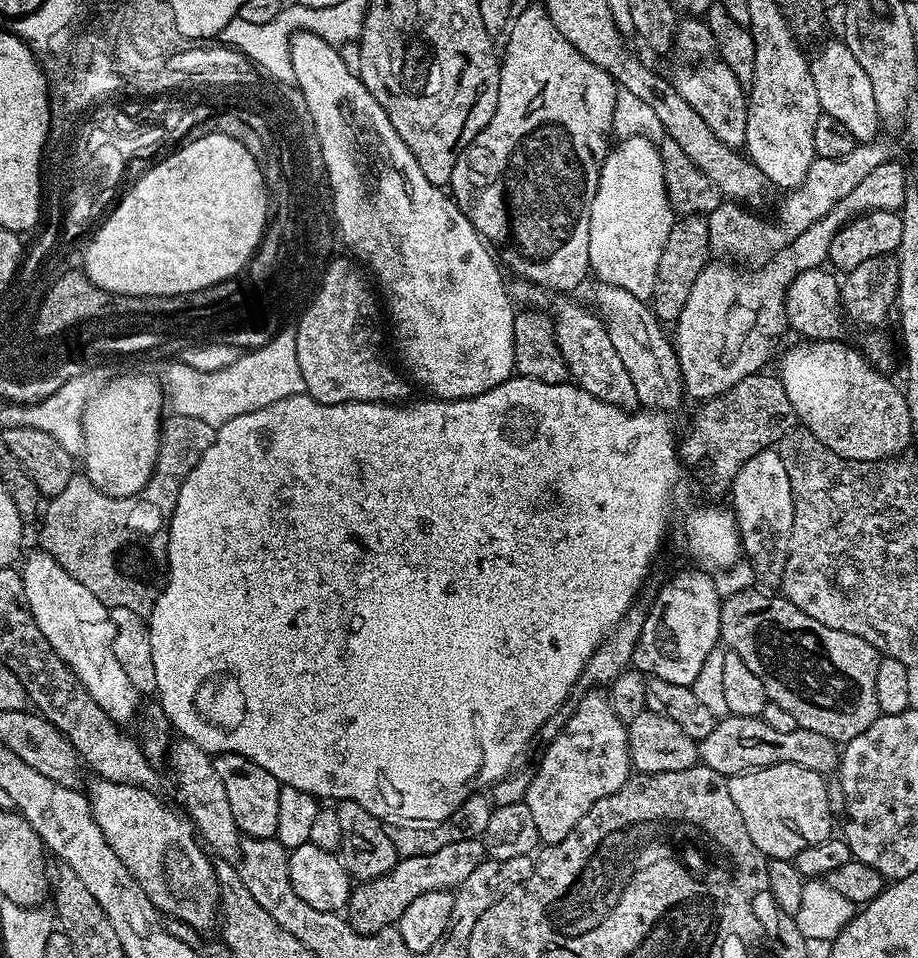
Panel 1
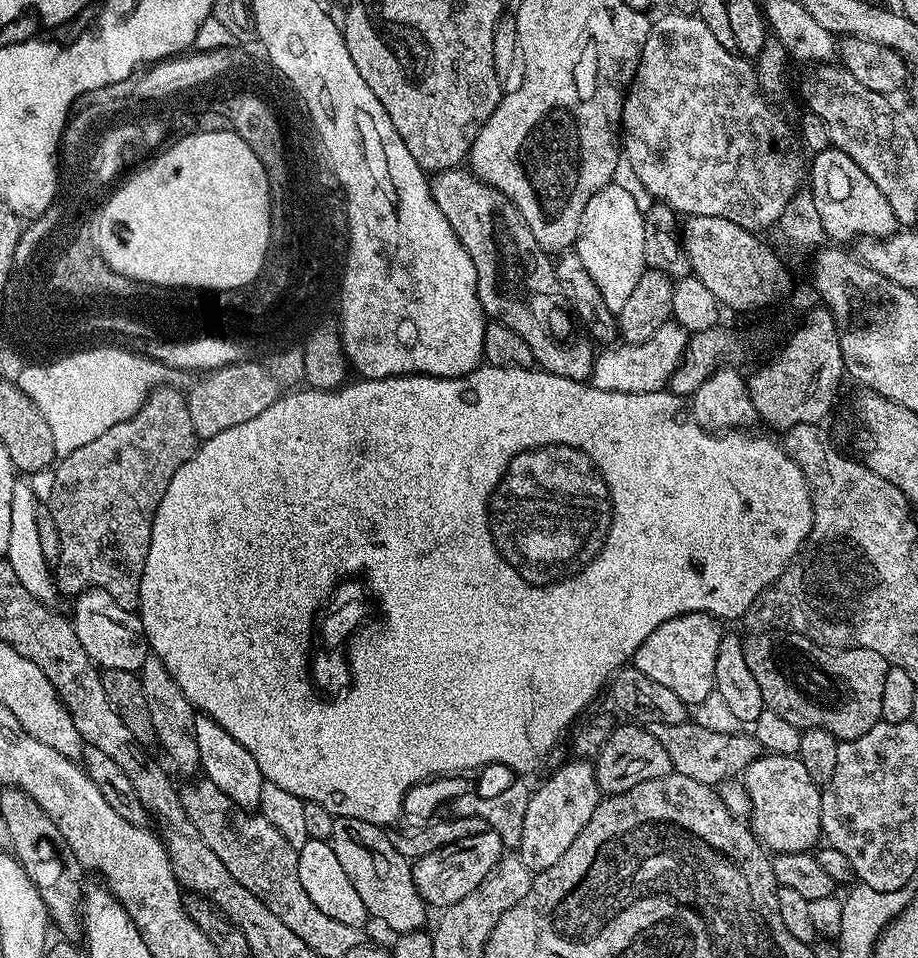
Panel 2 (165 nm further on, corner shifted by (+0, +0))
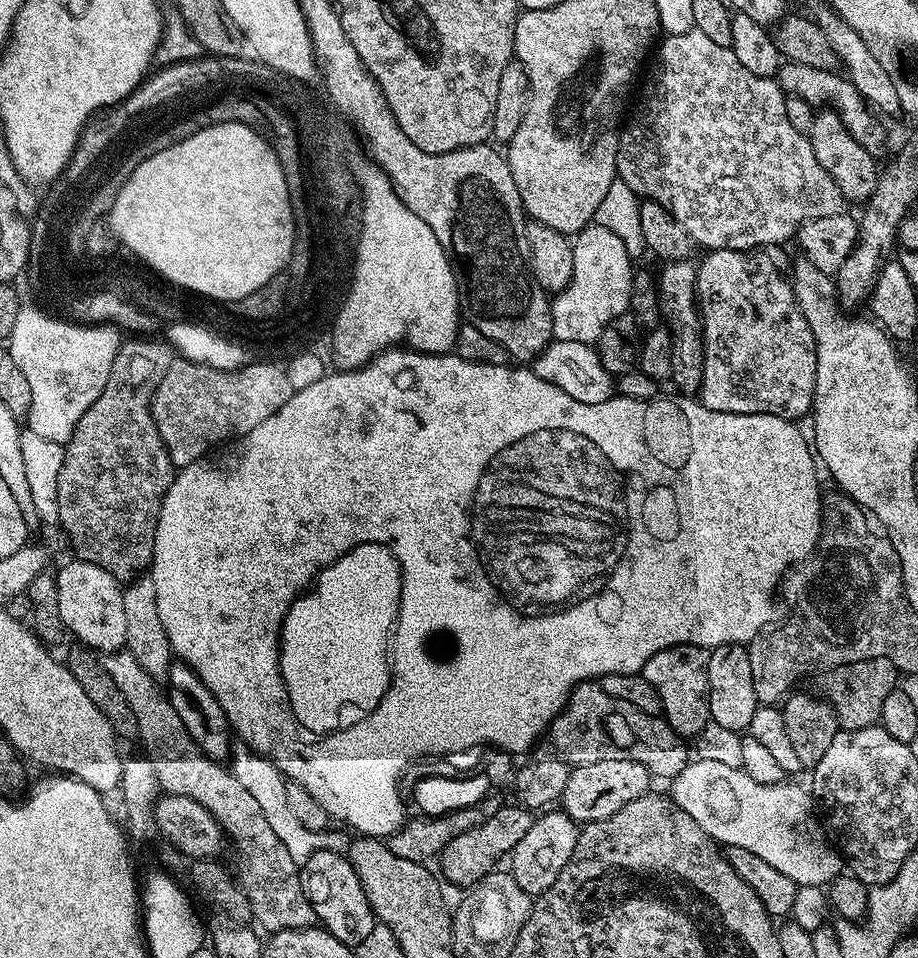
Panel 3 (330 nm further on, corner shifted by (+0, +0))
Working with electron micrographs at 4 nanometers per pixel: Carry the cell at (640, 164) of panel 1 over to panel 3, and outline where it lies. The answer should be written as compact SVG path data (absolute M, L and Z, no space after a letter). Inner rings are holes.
M595 222L575 233L572 249L572 281L551 297L552 334L557 340L595 345L604 327L614 322L614 318L629 311L633 292L634 260L628 255L622 238L618 238L614 230L606 230L606 226Z

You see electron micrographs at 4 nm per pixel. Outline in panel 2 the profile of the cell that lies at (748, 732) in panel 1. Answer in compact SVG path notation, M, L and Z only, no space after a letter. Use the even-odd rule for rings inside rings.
M694 722L653 723L650 730L658 738L658 742L662 742L663 749L670 756L673 772L686 778L694 778L694 782L713 786L729 778L739 777L750 766L750 762L754 762L762 752L755 736L743 731L734 734L714 734L714 730L702 730L702 726Z

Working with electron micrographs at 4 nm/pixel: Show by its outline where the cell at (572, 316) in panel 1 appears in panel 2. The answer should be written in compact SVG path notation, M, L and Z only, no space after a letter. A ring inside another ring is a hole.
M464 166L435 173L431 177L430 187L438 208L442 210L442 214L446 214L446 222L450 222L454 234L458 234L458 242L466 246L470 262L474 262L474 270L478 274L478 298L484 307L485 317L489 321L510 326L510 330L514 330L514 334L518 334L518 338L522 338L522 342L530 346L533 361L543 371L562 378L587 381L592 375L593 341L578 331L577 321L569 315L570 305L564 299L564 292L556 277L553 257L540 247L530 226L526 226L510 198L503 196L494 186L482 182Z

